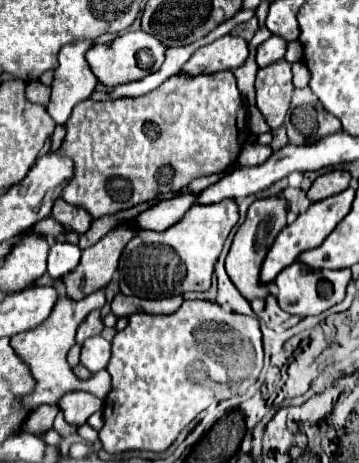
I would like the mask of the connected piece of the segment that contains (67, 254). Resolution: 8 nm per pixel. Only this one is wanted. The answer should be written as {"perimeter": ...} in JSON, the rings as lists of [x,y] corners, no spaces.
{"perimeter":[[[54,243],[50,247],[50,255],[48,255],[48,273],[54,279],[62,279],[64,275],[68,275],[70,271],[76,269],[76,265],[80,263],[80,247],[72,245],[72,243]]]}

